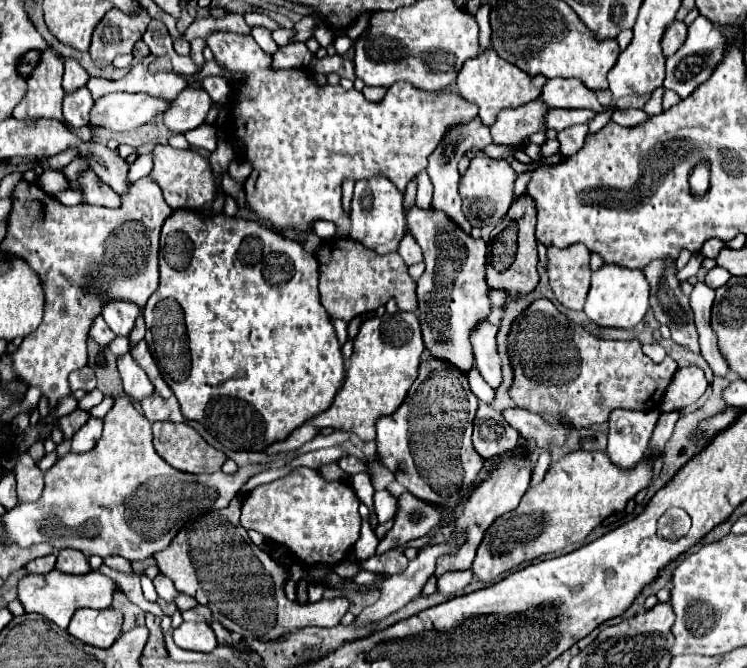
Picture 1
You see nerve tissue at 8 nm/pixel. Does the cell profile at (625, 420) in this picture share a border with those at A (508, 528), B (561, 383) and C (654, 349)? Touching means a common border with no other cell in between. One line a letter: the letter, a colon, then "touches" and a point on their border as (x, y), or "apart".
A: touches (617, 466)
B: touches (630, 409)
C: apart

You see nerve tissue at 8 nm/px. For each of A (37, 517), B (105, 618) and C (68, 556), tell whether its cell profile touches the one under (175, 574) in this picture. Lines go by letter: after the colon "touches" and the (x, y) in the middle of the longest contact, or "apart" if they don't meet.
A: touches (178, 531)
B: apart
C: apart

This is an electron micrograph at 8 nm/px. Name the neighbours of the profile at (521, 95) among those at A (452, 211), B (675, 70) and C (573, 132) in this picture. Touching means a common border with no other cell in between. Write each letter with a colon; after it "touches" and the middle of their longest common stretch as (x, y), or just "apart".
A: touches (482, 122)
B: apart
C: apart

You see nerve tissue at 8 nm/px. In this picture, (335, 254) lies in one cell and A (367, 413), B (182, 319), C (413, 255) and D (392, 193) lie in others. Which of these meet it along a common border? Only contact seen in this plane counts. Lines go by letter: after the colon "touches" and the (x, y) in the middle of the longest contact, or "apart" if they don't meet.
A: touches (405, 310)
B: touches (318, 287)
C: touches (402, 259)
D: touches (370, 247)

